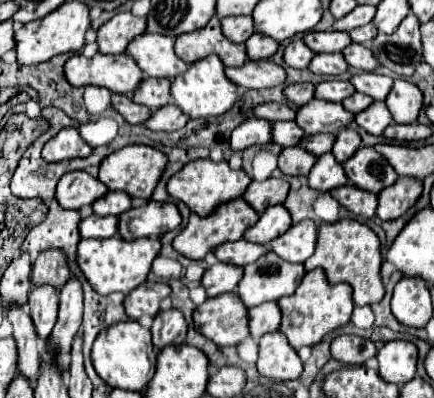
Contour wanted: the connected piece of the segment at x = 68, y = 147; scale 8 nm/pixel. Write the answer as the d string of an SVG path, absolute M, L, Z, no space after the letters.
M63 128L45 144L43 158L47 162L61 162L67 158L85 158L91 152L93 148L79 136L77 128Z

